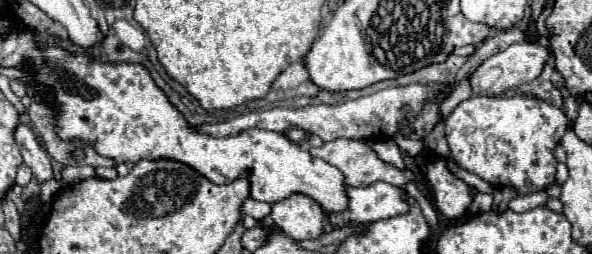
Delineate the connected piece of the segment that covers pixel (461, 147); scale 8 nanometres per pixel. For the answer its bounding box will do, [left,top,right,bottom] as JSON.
[446,96,566,194]

